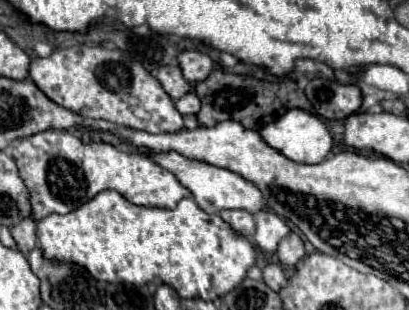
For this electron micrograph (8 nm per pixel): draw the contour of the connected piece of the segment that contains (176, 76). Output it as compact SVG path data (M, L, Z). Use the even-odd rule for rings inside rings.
M172 63L172 65L162 65L156 73L156 79L162 83L164 91L176 101L180 99L182 95L186 95L190 91L190 85L186 83L186 79L182 77L182 69Z

